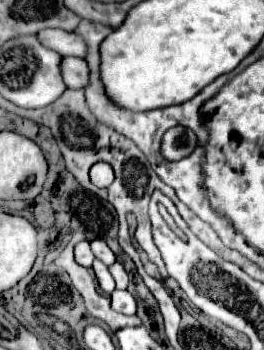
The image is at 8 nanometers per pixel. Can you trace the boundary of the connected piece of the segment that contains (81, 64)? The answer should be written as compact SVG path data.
M64 58L62 60L62 78L68 88L80 90L90 84L90 68L84 58Z

